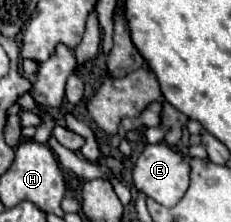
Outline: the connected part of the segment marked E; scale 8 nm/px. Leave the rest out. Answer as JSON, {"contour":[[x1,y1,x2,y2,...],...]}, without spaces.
{"contour":[[165,142,147,144,139,160,135,162,133,186,137,192,143,192,147,198,153,198,163,206,175,206,189,188,189,172,191,172,189,162,179,152,169,148]]}

